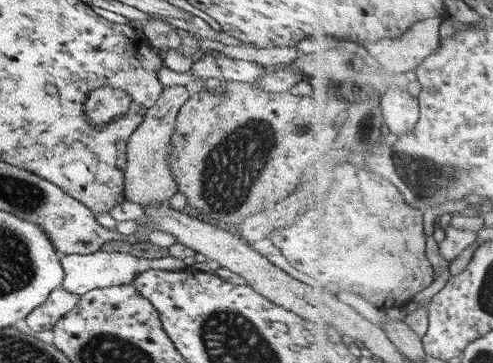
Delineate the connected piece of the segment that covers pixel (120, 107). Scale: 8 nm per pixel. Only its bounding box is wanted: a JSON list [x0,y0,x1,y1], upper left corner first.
[84,86,131,126]

